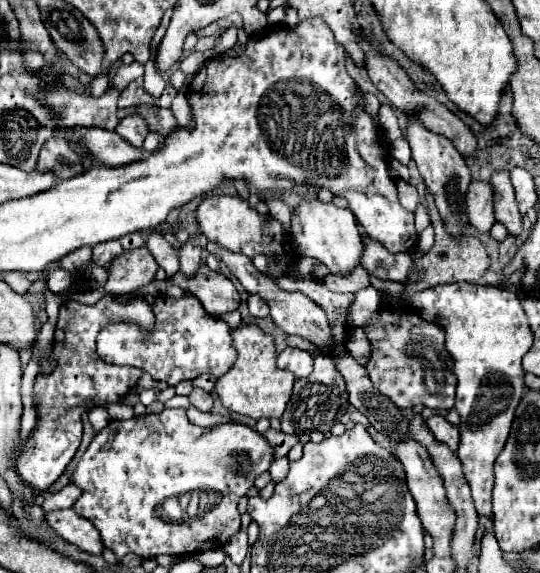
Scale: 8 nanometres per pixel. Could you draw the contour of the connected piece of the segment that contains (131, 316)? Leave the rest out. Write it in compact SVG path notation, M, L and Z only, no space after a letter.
M105 296L93 306L85 306L81 302L67 300L61 306L59 322L55 328L55 346L53 358L57 366L51 374L39 374L35 380L35 402L39 420L31 432L29 442L25 444L21 456L17 458L19 476L29 482L37 490L47 490L73 460L79 444L81 444L81 414L85 412L83 402L89 398L117 402L123 400L129 390L135 388L143 370L133 366L117 366L107 364L97 356L95 338L109 322L133 320L143 328L153 328L153 312L151 306L143 298L135 298L131 302L115 302L115 296Z

